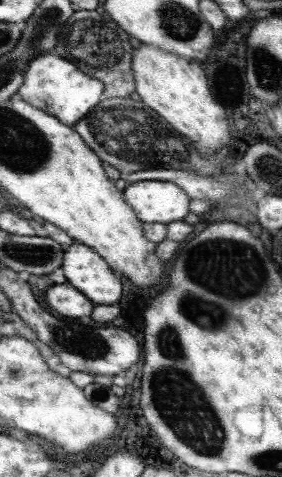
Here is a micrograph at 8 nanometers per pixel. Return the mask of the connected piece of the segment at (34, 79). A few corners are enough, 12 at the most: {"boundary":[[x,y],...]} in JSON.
{"boundary":[[44,54],[18,95],[78,124],[104,99],[105,83],[68,58]]}

